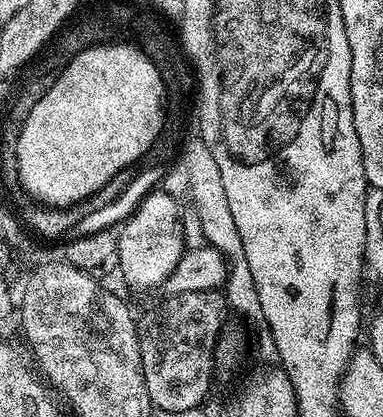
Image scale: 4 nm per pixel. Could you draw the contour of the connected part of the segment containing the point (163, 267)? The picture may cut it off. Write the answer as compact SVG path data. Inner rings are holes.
M160 188L152 190L140 205L123 223L120 236L119 273L132 286L163 287L167 278L174 272L179 258L186 251L184 226L180 223L180 206Z

